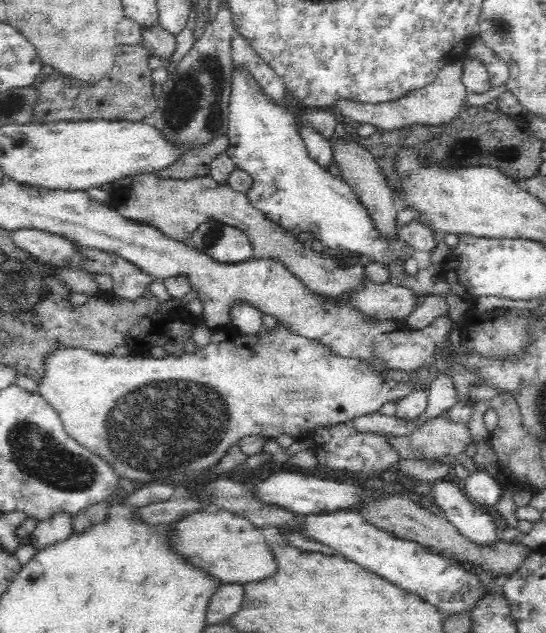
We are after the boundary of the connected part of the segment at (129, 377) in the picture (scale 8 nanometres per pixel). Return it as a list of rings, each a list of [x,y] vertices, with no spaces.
[[[276,324],[273,329],[262,328],[256,336],[246,336],[238,332],[236,328],[231,327],[225,333],[225,336],[214,338],[206,346],[197,346],[194,352],[182,352],[179,355],[170,355],[166,358],[145,357],[143,351],[134,350],[129,356],[113,356],[104,353],[95,353],[83,348],[64,348],[54,350],[50,356],[46,356],[46,374],[44,380],[38,383],[38,393],[44,397],[52,408],[62,419],[62,424],[68,435],[76,439],[78,443],[83,444],[91,452],[94,452],[108,464],[112,465],[114,472],[119,478],[128,478],[128,480],[165,482],[169,479],[181,478],[185,474],[198,473],[205,469],[214,467],[219,460],[224,458],[228,450],[238,445],[238,442],[246,436],[266,435],[274,439],[280,434],[288,434],[296,438],[308,431],[315,431],[320,427],[337,425],[359,417],[379,411],[389,400],[404,398],[409,392],[416,389],[428,389],[431,383],[437,377],[437,369],[422,368],[420,371],[410,372],[412,380],[408,382],[398,382],[388,377],[381,368],[376,368],[373,364],[365,363],[356,358],[342,358],[336,356],[325,346],[314,342],[303,336],[292,334],[286,327]]]

